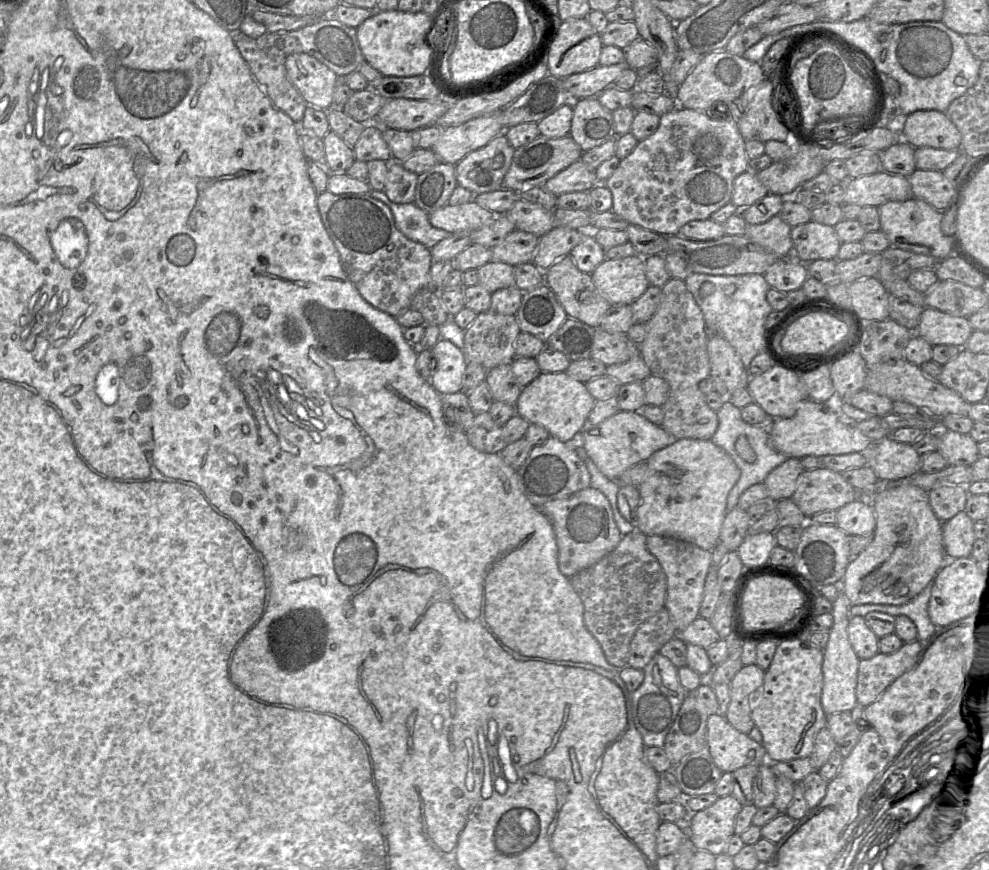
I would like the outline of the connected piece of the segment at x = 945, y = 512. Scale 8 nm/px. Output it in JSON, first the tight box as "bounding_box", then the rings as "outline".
{"bounding_box":[929,485,968,522],"outline":[[[937,485],[929,491],[930,506],[937,518],[945,522],[964,511],[968,495],[963,485]]]}

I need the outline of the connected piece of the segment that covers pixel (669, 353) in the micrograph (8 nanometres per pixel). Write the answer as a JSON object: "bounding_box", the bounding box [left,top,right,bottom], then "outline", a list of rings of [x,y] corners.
{"bounding_box":[638,278,718,440],"outline":[[[670,278],[661,288],[661,299],[657,310],[647,322],[647,334],[645,339],[638,345],[639,355],[650,369],[651,375],[664,379],[669,386],[669,395],[662,405],[663,421],[662,428],[673,439],[699,439],[711,440],[718,428],[717,412],[712,410],[705,402],[698,384],[711,374],[711,365],[708,355],[708,332],[703,313],[696,303],[693,295],[687,289],[684,280]]]}

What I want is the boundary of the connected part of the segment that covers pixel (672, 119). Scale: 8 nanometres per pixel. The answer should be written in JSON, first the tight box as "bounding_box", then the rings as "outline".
{"bounding_box":[605,106,748,236],"outline":[[[677,106],[660,116],[655,133],[639,141],[635,149],[621,159],[605,185],[612,194],[612,211],[629,224],[668,236],[678,234],[680,228],[689,221],[709,219],[714,212],[731,202],[735,178],[748,169],[745,140],[736,119],[728,114],[718,117],[711,114],[710,110],[699,112]]]}

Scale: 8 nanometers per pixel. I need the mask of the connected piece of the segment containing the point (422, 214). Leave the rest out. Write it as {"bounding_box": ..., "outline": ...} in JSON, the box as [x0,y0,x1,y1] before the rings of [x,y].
{"bounding_box":[370,190,451,249],"outline":[[[371,190],[370,195],[391,209],[397,228],[409,239],[431,249],[439,241],[451,235],[448,231],[434,227],[428,213],[413,203],[395,203],[384,191]]]}

